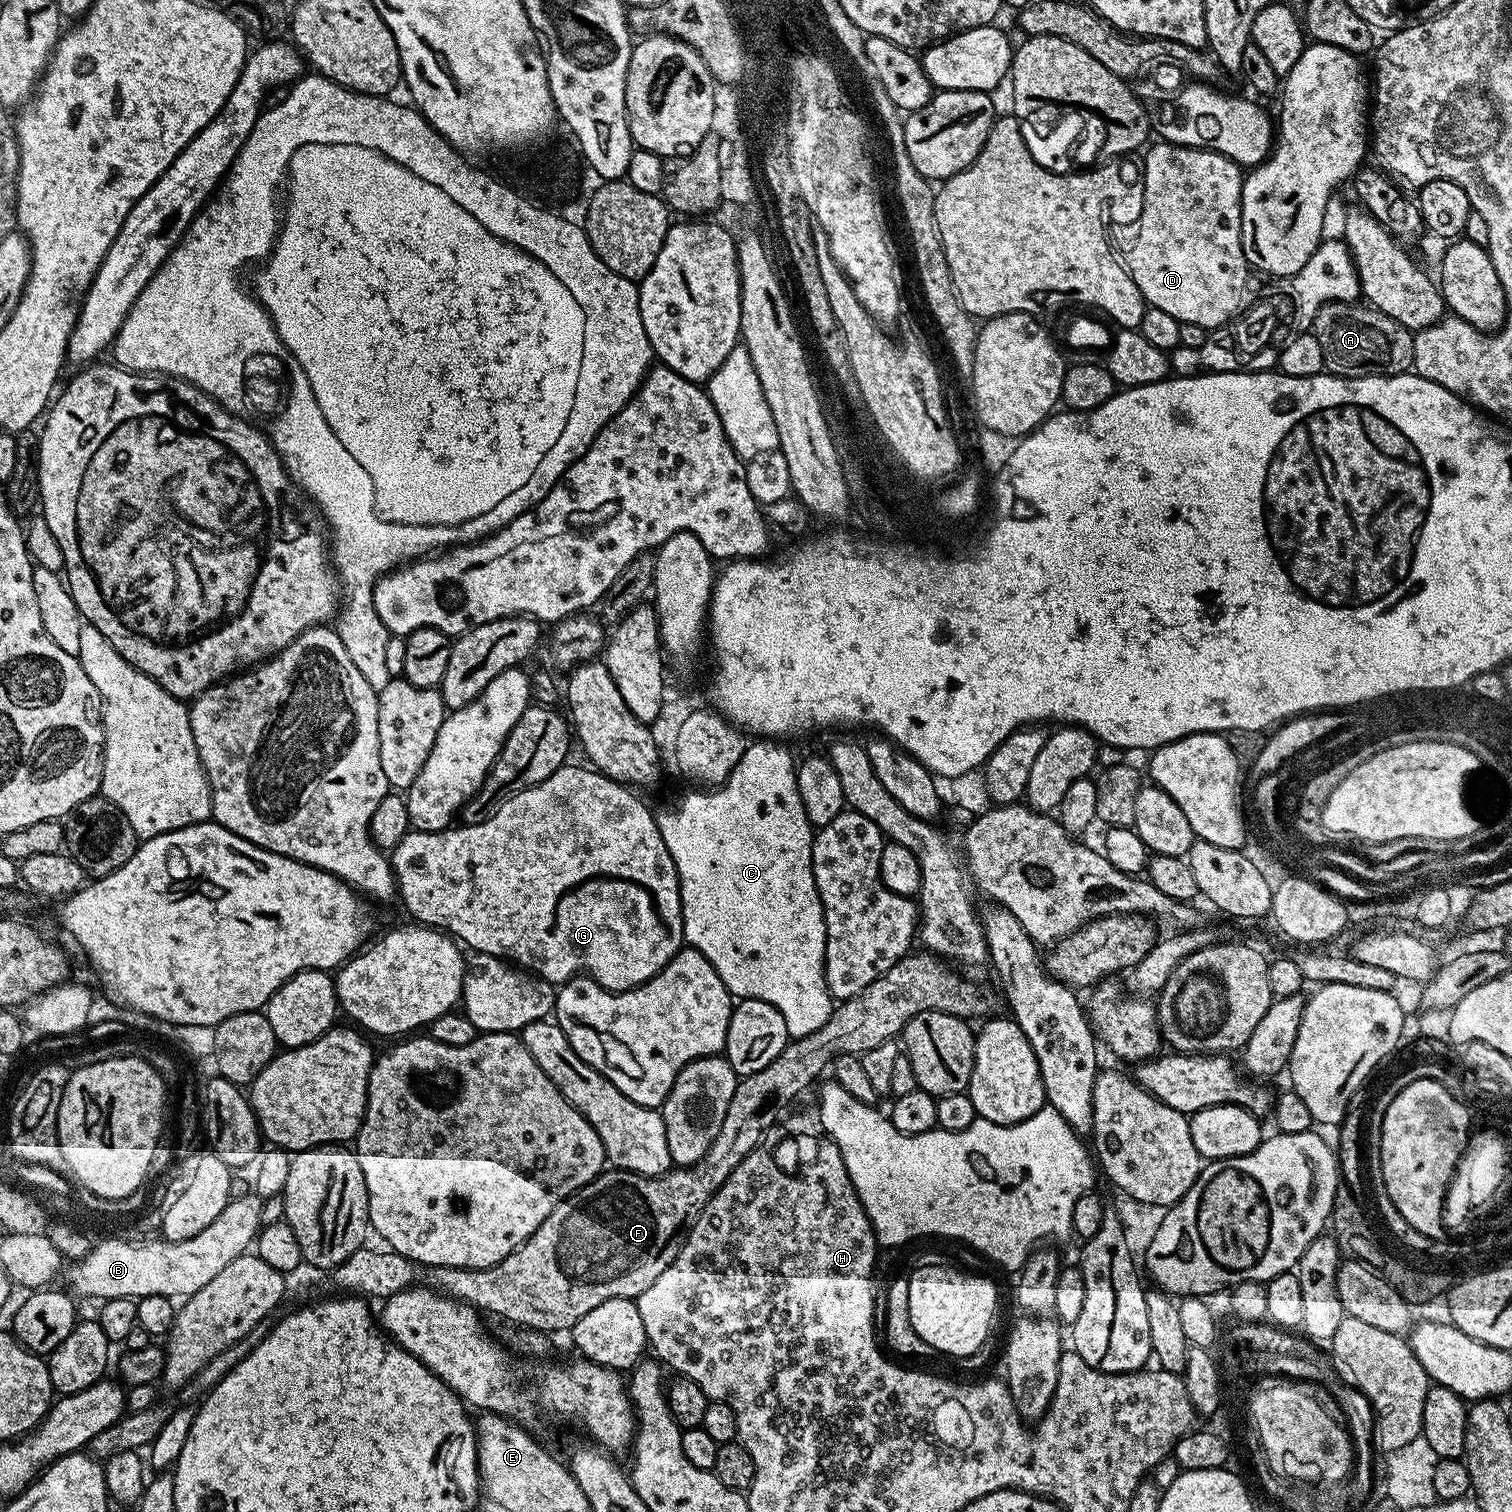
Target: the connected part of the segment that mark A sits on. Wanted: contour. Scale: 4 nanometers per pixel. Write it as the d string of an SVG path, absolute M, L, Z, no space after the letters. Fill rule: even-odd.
M1360 302L1324 304L1316 311L1310 332L1318 338L1318 346L1322 346L1324 372L1330 376L1340 376L1344 380L1397 376L1409 371L1414 362L1414 334L1411 330L1377 308Z

